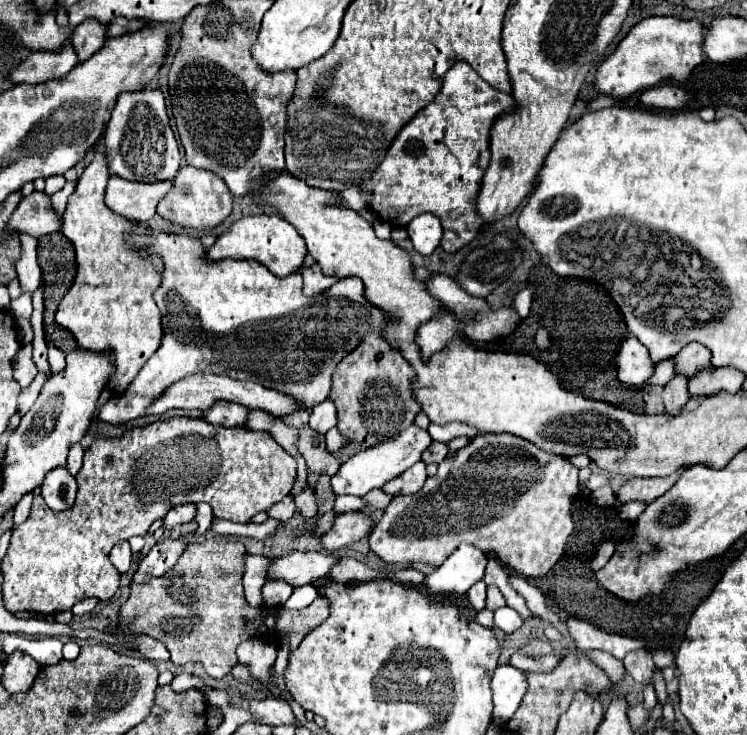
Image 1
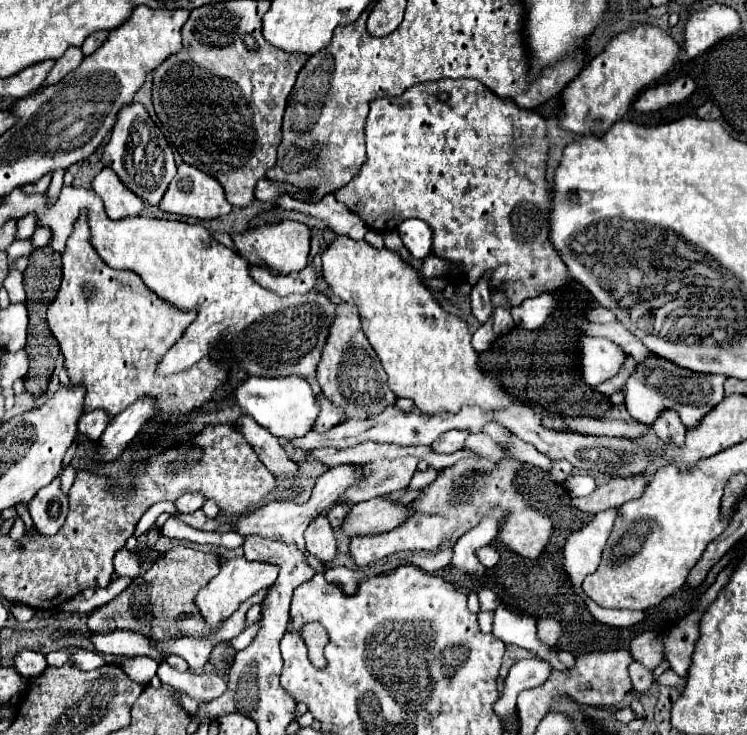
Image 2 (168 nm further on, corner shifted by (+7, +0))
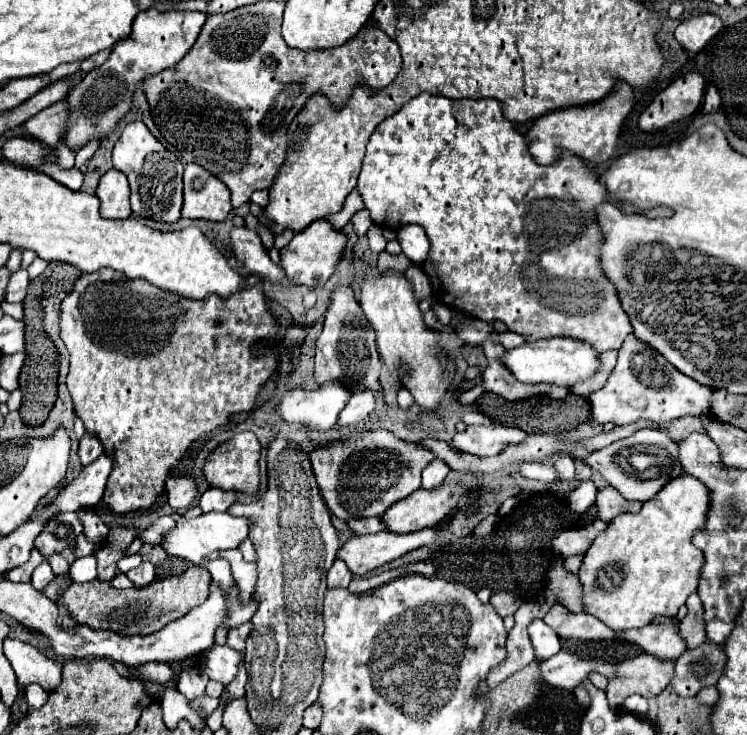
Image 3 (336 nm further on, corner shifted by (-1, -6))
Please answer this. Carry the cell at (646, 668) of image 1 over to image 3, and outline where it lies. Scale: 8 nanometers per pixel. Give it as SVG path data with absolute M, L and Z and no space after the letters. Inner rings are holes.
M704 642L698 648L686 650L676 660L676 674L670 686L682 698L696 696L704 686L714 686L720 674L724 674L724 650Z

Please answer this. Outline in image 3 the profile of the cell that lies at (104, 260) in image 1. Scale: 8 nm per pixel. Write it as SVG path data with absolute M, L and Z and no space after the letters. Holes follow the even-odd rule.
M102 268L94 274L82 274L76 280L74 290L60 304L60 338L70 352L70 374L68 374L66 384L68 384L68 392L72 394L74 412L84 422L86 432L96 436L104 444L104 450L112 450L112 458L116 458L116 466L112 466L112 474L108 478L106 492L104 492L104 504L112 512L128 514L128 512L152 508L156 504L158 496L164 494L164 490L166 490L166 480L170 476L170 470L186 456L186 452L194 440L198 440L200 436L226 424L232 414L250 412L254 408L258 392L262 390L262 386L266 384L266 380L274 374L274 370L278 366L276 352L272 350L272 342L276 342L278 328L280 326L274 320L274 316L266 304L264 280L260 280L256 286L244 286L244 290L238 290L236 294L232 294L232 298L220 298L218 294L214 294L214 296L208 296L208 298L196 302L196 300L188 300L188 298L178 298L178 294L174 294L174 308L172 308L172 294L160 290L158 286L152 286L146 280L130 280L128 276L114 272L110 268Z

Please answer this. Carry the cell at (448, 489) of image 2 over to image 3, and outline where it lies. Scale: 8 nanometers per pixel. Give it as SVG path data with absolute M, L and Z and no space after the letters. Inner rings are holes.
M440 526L436 528L424 528L420 532L412 534L400 534L400 536L382 536L382 532L376 534L354 534L342 548L338 550L338 558L346 562L348 570L356 576L364 576L378 566L384 566L410 550L416 550L424 544L434 544L436 534Z

